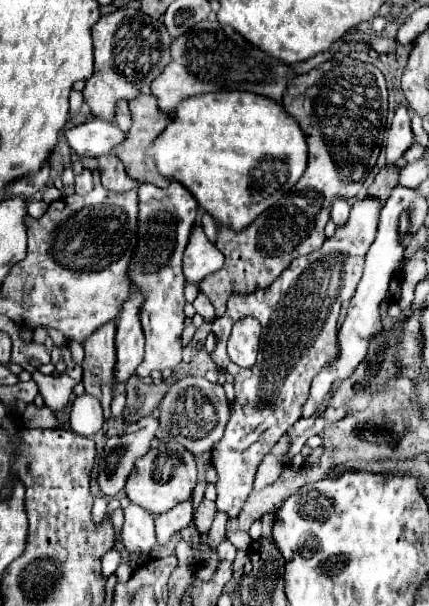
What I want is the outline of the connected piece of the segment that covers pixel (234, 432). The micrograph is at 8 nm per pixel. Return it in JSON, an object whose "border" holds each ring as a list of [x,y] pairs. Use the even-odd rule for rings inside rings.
{"border":[[[377,199],[355,201],[349,221],[343,227],[337,227],[335,235],[325,239],[321,249],[297,257],[269,289],[259,289],[249,295],[233,293],[227,301],[227,311],[213,321],[217,345],[211,359],[217,367],[227,369],[235,379],[231,417],[225,427],[225,435],[217,441],[217,445],[213,445],[211,453],[211,465],[217,469],[219,477],[215,483],[215,507],[231,519],[239,515],[247,495],[251,493],[261,459],[301,417],[301,407],[307,401],[313,377],[337,353],[337,317],[343,301],[353,297],[357,281],[361,279],[365,253],[377,233],[379,211],[381,205]],[[245,315],[255,315],[263,323],[257,363],[249,369],[233,365],[225,351],[229,327]]]}

